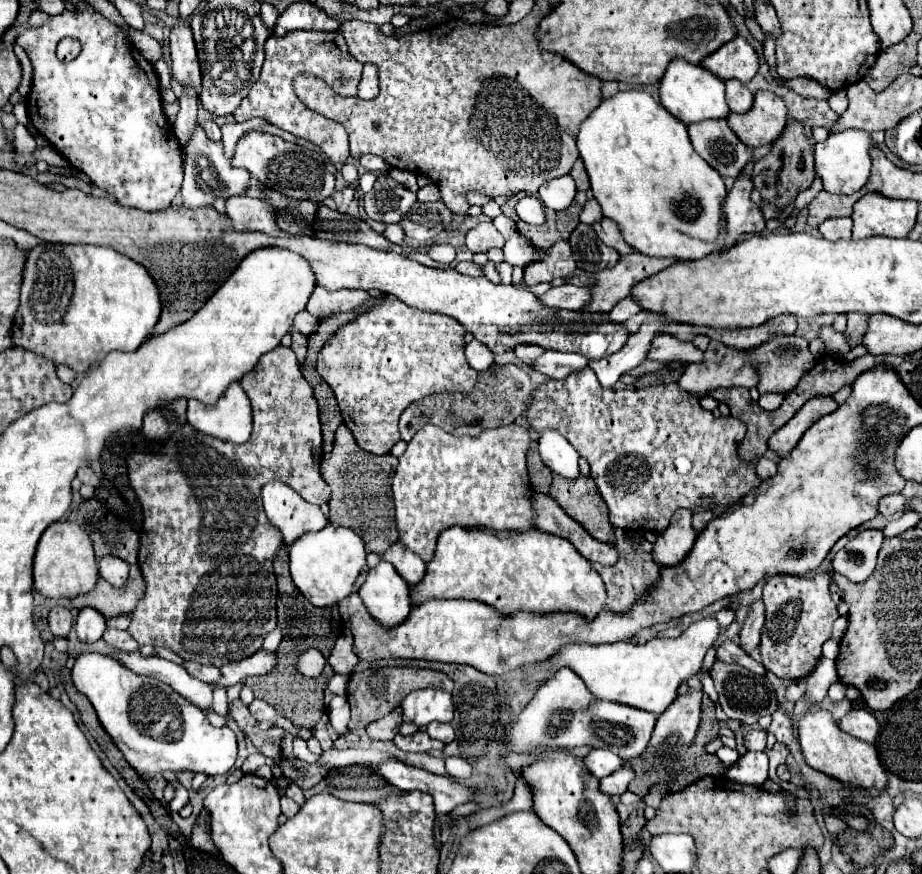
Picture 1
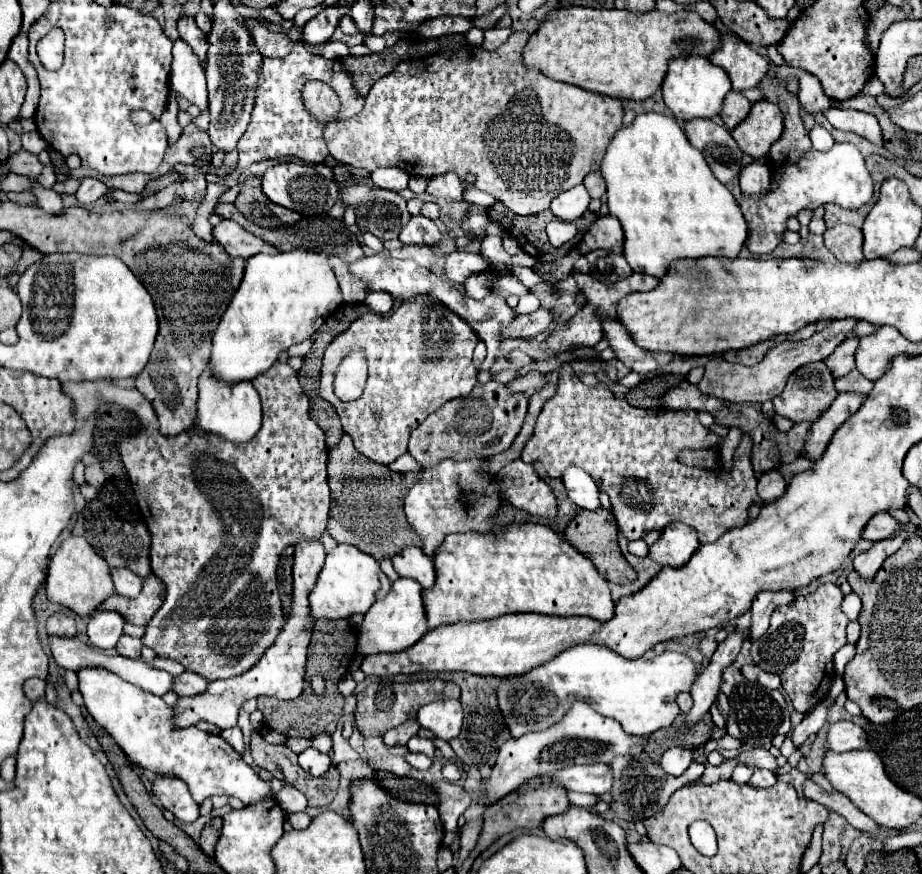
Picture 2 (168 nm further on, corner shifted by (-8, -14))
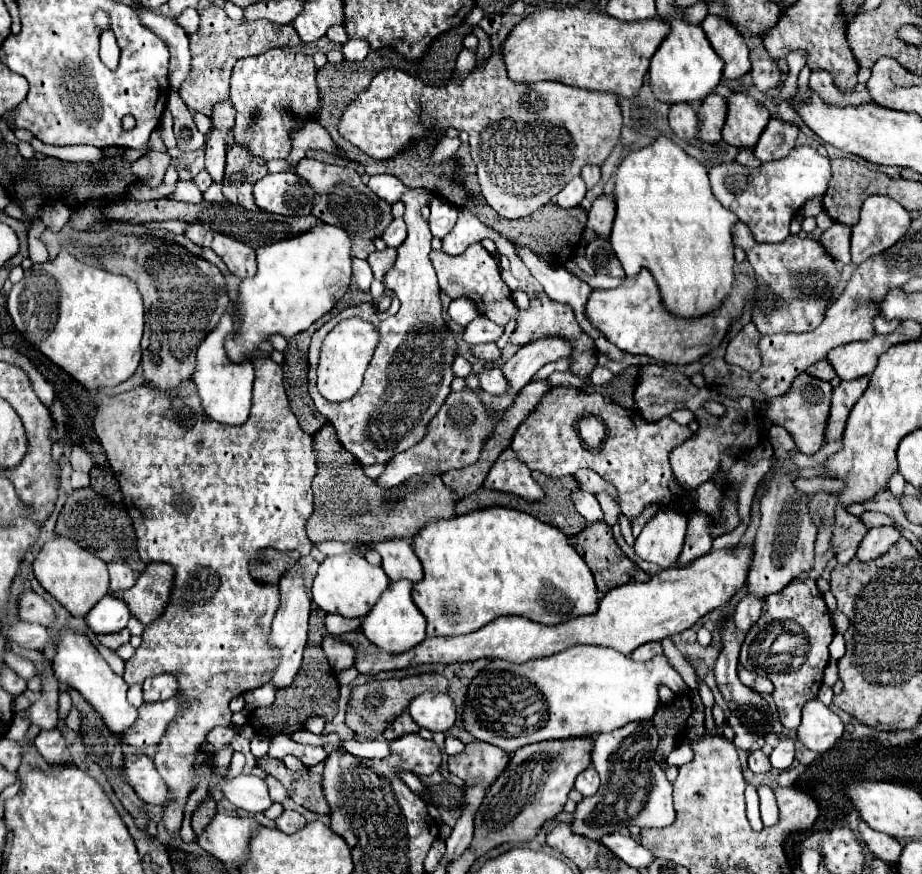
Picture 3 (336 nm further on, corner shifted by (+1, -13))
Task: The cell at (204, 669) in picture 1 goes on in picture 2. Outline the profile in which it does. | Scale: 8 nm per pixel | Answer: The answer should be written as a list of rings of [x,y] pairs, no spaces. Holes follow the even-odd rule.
[[[184,671],[182,675],[174,677],[174,693],[178,695],[200,695],[208,689],[208,679],[196,675],[196,673],[190,673],[190,671]]]

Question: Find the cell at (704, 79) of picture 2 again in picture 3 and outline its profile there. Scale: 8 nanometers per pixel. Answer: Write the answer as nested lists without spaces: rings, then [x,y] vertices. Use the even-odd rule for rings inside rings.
[[[675,4],[675,10],[669,16],[657,16],[657,18],[669,24],[671,32],[665,36],[665,40],[657,48],[657,54],[651,58],[649,84],[653,94],[661,102],[669,104],[703,100],[721,82],[723,60],[715,54],[715,50],[711,50],[711,44],[707,42],[703,28],[699,24],[689,24],[685,20],[685,8]]]

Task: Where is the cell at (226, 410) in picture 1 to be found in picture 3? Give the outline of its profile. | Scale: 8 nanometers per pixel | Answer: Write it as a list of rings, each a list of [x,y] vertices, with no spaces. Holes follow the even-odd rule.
[[[225,312],[215,330],[203,340],[197,352],[197,370],[193,374],[193,380],[197,384],[201,404],[207,416],[211,416],[217,422],[239,426],[249,418],[251,408],[251,388],[253,388],[253,366],[251,362],[231,362],[227,358],[227,352],[223,350],[223,342],[227,340],[227,334],[233,330],[233,314]]]

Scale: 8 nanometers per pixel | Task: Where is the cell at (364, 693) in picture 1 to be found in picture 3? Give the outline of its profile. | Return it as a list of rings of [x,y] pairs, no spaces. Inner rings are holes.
[[[433,672],[433,674],[403,678],[403,680],[395,680],[395,678],[393,680],[373,680],[363,686],[355,686],[351,690],[351,700],[347,706],[347,726],[355,734],[367,740],[377,738],[403,710],[407,710],[409,702],[423,692],[447,692],[447,678],[443,678],[443,674]]]

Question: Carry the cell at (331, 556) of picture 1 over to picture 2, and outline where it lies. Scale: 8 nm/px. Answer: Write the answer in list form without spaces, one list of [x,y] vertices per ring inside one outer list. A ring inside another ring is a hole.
[[[348,543],[336,545],[326,555],[326,563],[320,569],[320,575],[308,595],[310,621],[312,623],[316,623],[318,619],[336,621],[336,619],[352,617],[356,613],[366,613],[370,609],[370,605],[376,601],[378,593],[382,593],[382,589],[386,593],[390,587],[388,581],[382,585],[380,577],[382,577],[382,571],[380,571],[380,565],[374,557],[370,557],[368,553],[362,553],[358,547],[348,545]]]

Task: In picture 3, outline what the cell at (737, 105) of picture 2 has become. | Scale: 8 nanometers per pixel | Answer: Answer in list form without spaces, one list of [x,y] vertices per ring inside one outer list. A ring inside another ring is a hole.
[[[711,94],[711,98],[705,98],[699,106],[697,118],[699,118],[699,142],[703,144],[719,144],[721,142],[721,128],[725,124],[727,104],[723,96]]]

